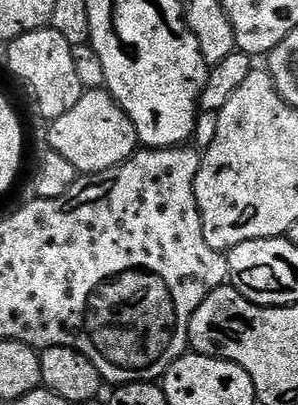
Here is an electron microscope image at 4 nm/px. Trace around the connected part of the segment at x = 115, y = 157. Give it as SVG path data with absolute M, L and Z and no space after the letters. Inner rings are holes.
M108 90L85 91L79 105L71 109L71 113L63 113L63 117L52 120L49 127L48 146L63 161L71 161L82 176L96 177L120 167L139 149L137 130Z

